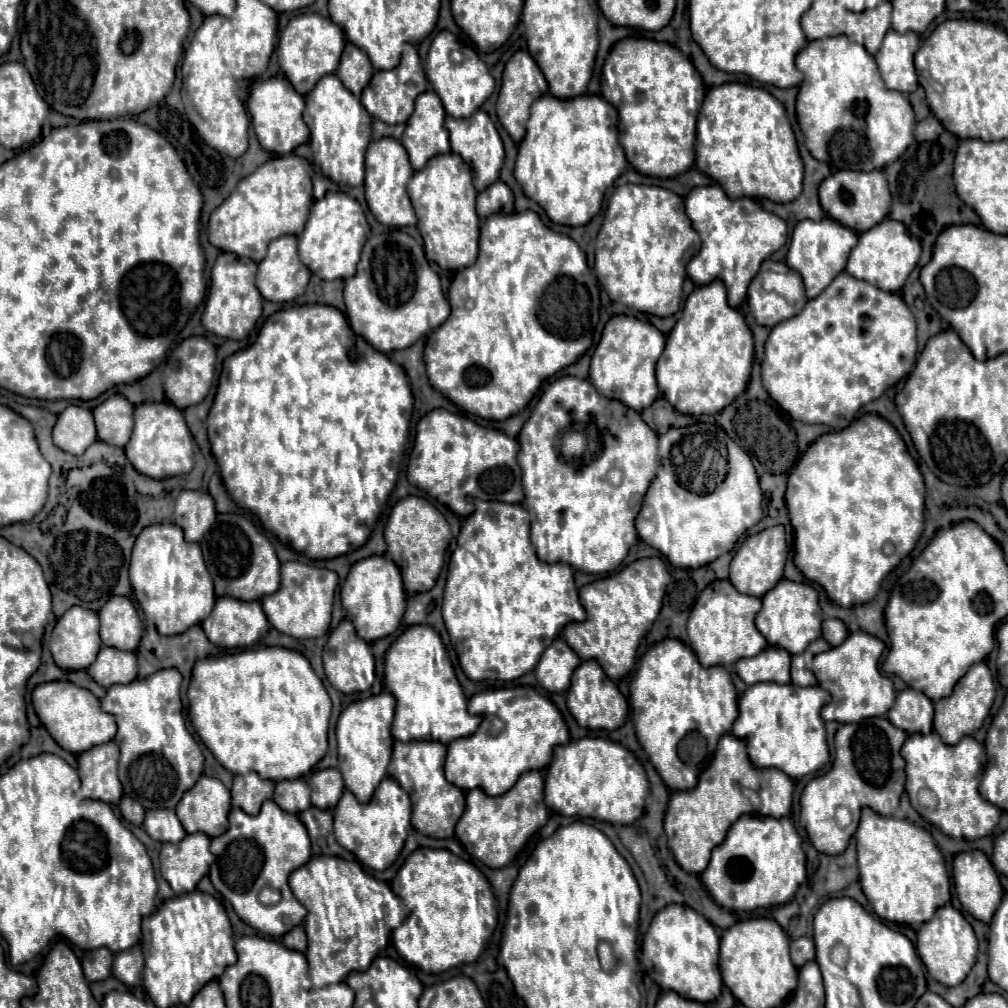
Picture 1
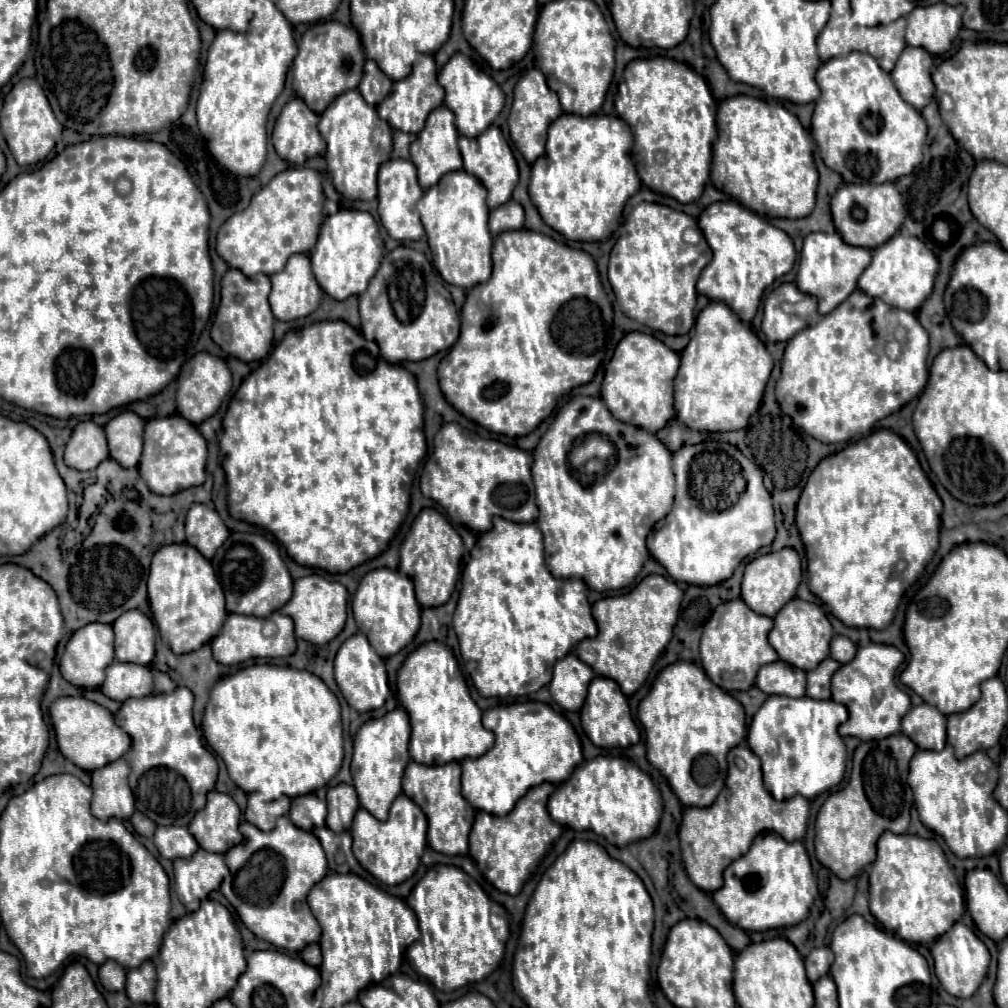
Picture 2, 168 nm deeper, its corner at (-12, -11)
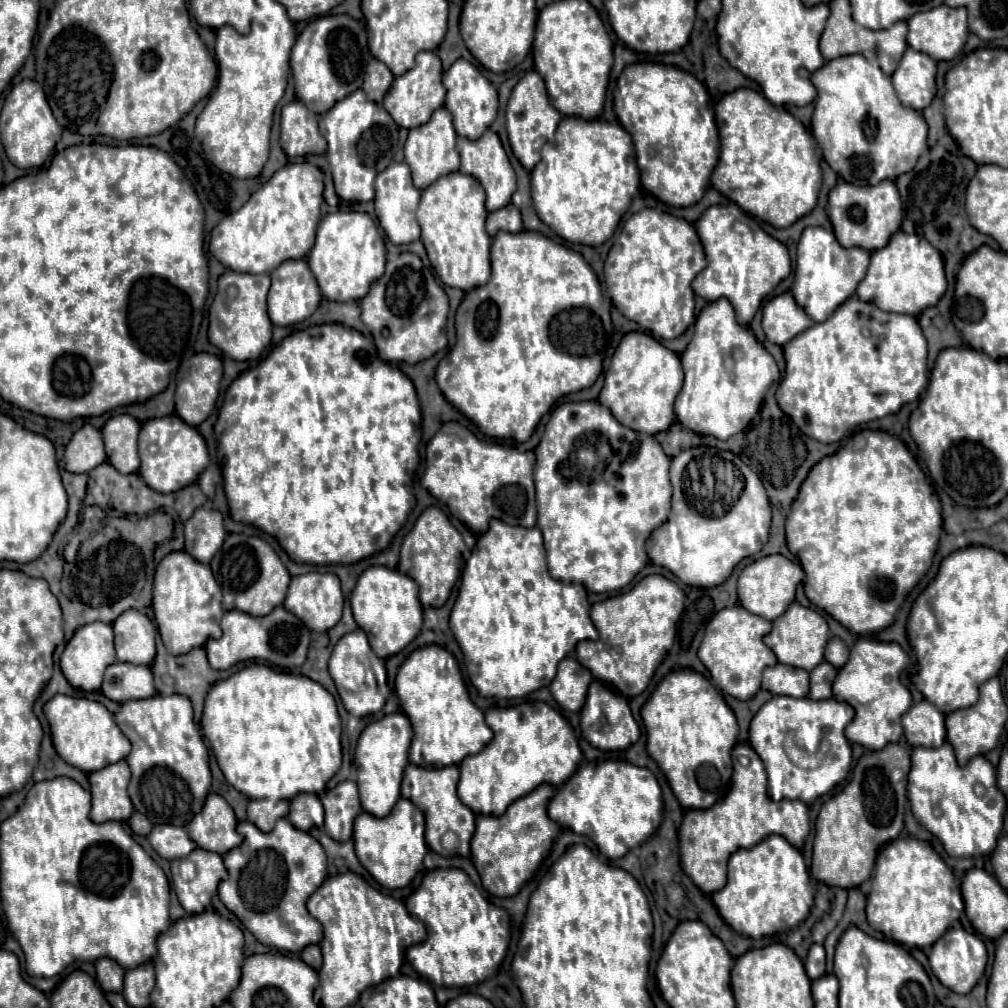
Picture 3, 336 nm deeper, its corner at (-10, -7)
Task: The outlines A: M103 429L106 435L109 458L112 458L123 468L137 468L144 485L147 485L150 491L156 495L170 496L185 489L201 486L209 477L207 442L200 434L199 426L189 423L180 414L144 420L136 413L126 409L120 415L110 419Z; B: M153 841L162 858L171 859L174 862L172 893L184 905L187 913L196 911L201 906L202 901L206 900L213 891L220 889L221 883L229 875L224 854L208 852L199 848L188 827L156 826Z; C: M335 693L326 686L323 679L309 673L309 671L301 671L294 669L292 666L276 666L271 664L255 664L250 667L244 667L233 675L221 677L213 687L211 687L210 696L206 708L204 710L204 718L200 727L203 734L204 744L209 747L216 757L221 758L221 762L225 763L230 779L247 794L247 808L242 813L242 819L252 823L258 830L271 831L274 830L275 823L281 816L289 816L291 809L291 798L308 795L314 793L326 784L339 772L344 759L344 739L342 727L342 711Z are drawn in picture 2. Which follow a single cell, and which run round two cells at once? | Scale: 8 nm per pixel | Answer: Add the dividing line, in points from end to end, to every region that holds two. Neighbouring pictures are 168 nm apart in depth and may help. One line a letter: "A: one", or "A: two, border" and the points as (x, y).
A: two, border (145, 420), (142, 435), (142, 451), (136, 465), (137, 467)
B: two, border (198, 847), (187, 857), (172, 859)
C: two, border (247, 794), (257, 791), (265, 799), (274, 799), (281, 795), (290, 798)

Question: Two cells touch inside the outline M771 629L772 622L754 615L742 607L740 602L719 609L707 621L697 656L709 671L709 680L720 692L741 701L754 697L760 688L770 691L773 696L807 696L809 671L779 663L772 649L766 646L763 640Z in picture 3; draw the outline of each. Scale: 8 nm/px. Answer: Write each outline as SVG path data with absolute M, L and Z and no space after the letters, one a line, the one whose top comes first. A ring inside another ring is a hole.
M740 602L737 605L719 609L707 621L697 656L709 671L709 680L720 692L744 701L754 697L760 690L764 669L779 662L772 649L766 646L763 640L771 629L772 622L754 615L742 607Z
M779 663L766 667L761 680L761 689L773 696L807 696L809 691L809 671Z

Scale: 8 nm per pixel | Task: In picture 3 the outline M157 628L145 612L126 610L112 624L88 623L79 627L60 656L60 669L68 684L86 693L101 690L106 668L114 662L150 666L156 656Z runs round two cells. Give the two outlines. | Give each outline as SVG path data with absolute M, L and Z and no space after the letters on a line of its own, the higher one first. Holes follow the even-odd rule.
M126 610L112 622L117 662L150 666L156 656L157 628L145 612Z
M95 622L79 627L65 648L60 656L60 669L68 684L88 694L101 690L106 668L117 662L112 625Z

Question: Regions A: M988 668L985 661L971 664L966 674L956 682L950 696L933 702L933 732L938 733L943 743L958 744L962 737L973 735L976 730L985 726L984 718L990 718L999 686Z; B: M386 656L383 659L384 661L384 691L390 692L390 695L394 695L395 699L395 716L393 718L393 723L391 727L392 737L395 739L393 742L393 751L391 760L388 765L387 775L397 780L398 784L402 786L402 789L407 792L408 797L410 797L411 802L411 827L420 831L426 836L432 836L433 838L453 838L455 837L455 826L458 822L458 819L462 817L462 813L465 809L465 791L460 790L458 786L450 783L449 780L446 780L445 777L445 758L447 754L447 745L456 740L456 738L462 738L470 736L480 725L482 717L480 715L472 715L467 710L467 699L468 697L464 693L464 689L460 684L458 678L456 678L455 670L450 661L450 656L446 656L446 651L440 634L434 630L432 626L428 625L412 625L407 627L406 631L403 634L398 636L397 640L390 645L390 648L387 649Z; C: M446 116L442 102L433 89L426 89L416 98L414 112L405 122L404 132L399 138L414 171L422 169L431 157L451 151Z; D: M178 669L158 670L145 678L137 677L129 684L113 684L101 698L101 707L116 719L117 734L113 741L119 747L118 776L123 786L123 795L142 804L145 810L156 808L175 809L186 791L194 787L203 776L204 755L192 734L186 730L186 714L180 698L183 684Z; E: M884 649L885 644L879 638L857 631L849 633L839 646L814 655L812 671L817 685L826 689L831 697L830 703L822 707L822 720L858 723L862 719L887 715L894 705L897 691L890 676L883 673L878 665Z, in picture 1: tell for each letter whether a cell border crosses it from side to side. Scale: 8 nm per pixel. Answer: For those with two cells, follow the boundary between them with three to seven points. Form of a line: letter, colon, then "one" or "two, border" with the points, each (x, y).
A: one
B: two, border (395, 740), (433, 739), (446, 745)
C: one
D: one
E: one

